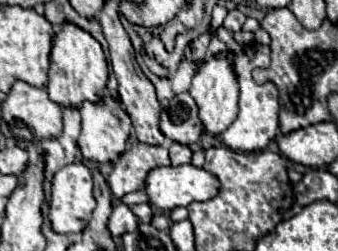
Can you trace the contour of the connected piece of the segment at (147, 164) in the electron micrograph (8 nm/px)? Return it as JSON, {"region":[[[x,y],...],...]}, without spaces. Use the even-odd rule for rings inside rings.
{"region":[[[136,143],[114,161],[114,169],[108,175],[108,185],[120,199],[130,191],[138,191],[140,185],[144,185],[144,177],[148,175],[148,171],[162,165],[170,165],[166,147]]]}

